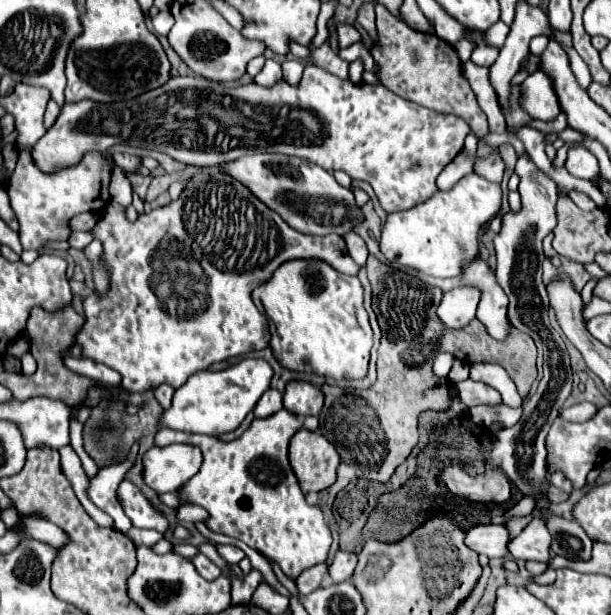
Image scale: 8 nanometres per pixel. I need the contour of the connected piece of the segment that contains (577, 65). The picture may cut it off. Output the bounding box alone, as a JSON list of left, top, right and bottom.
[562,46,592,89]

